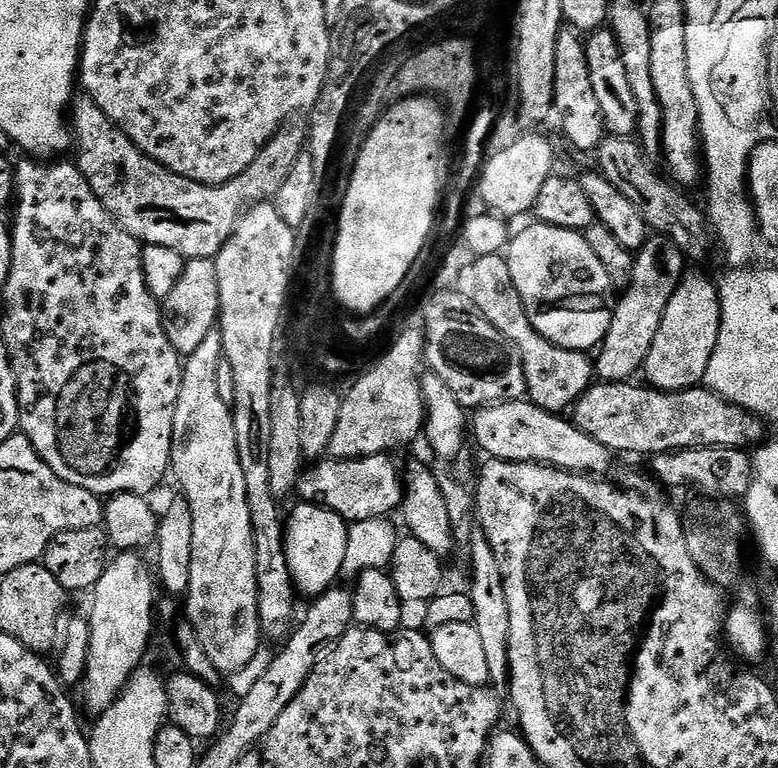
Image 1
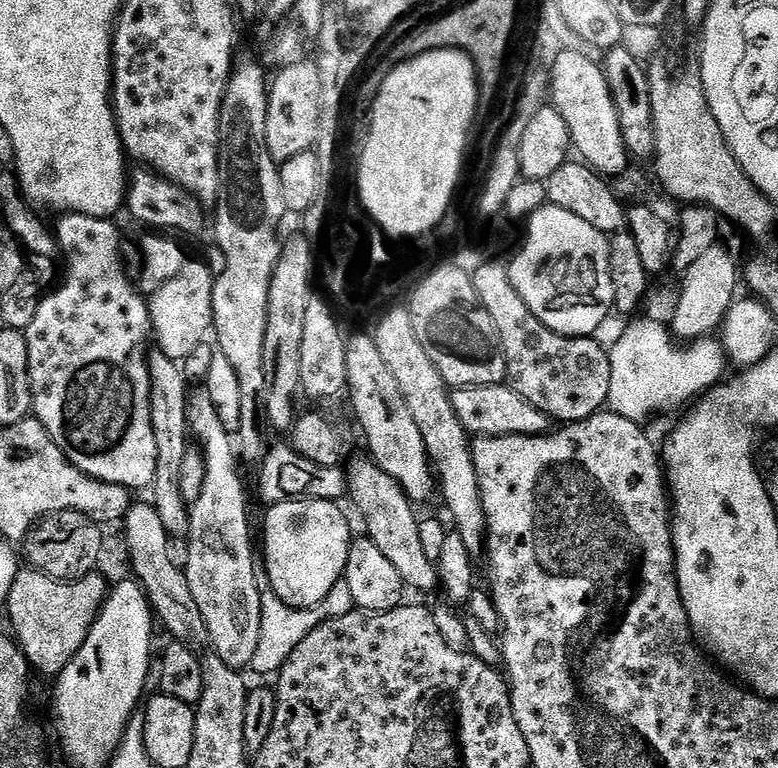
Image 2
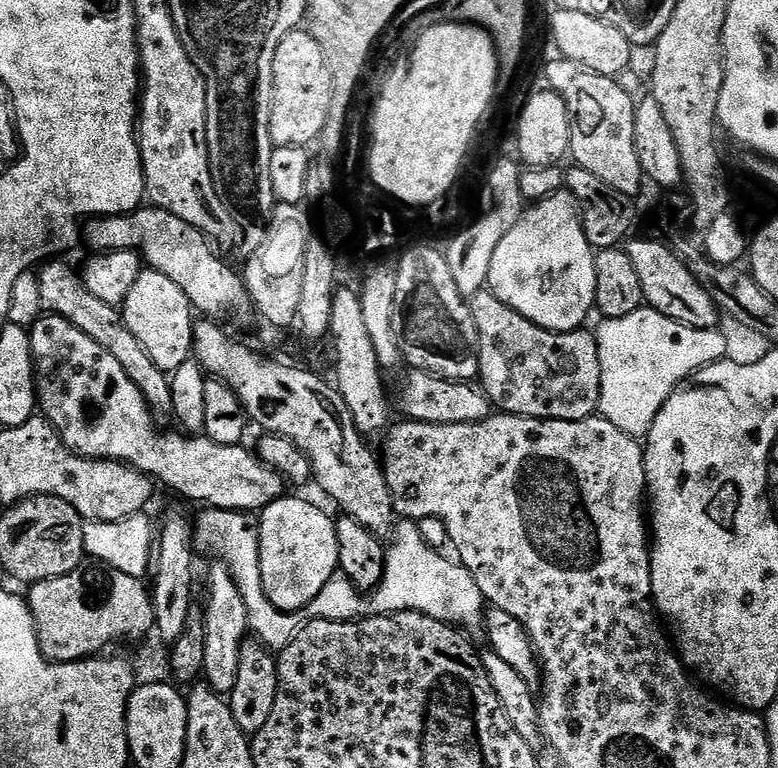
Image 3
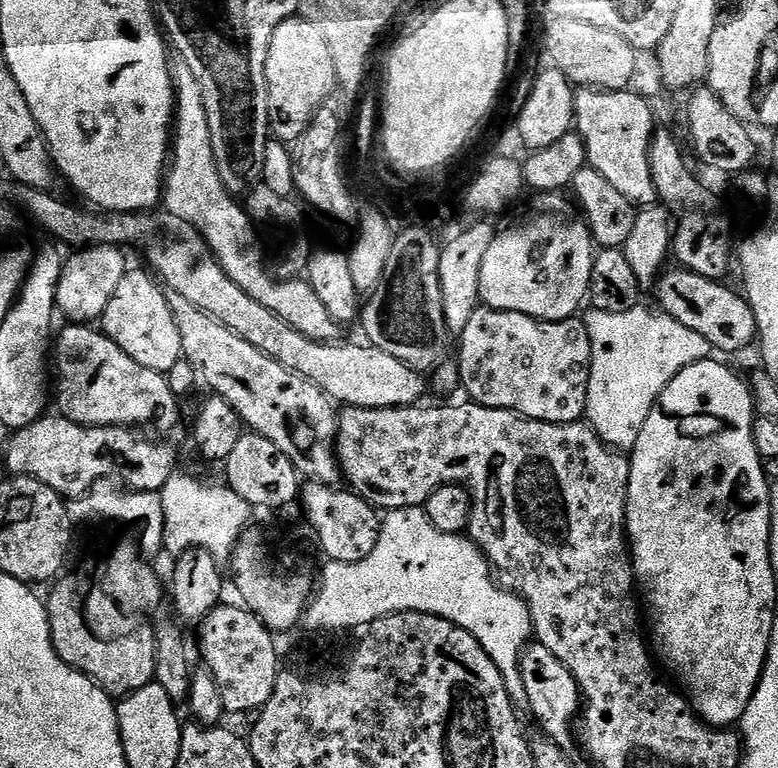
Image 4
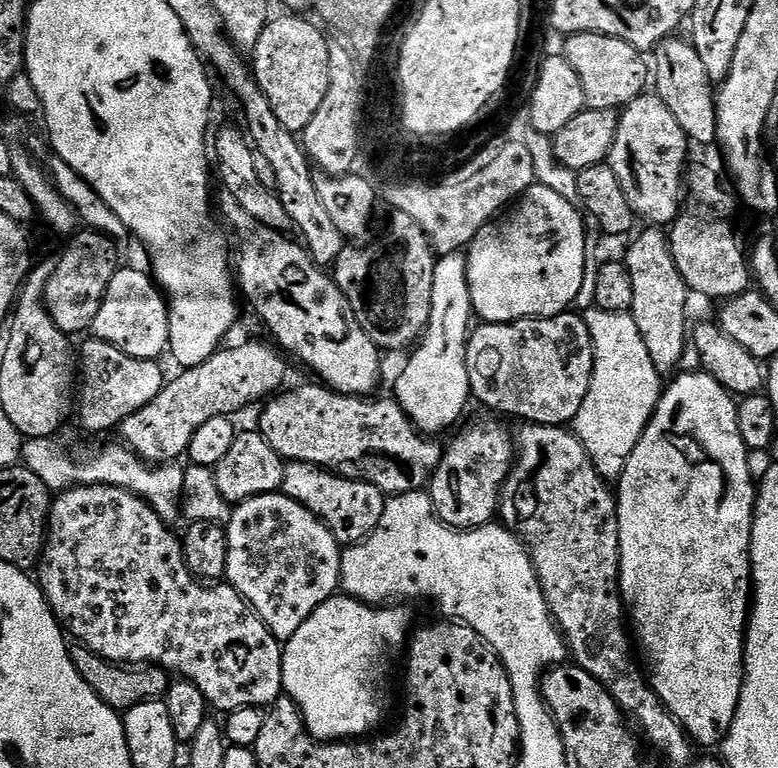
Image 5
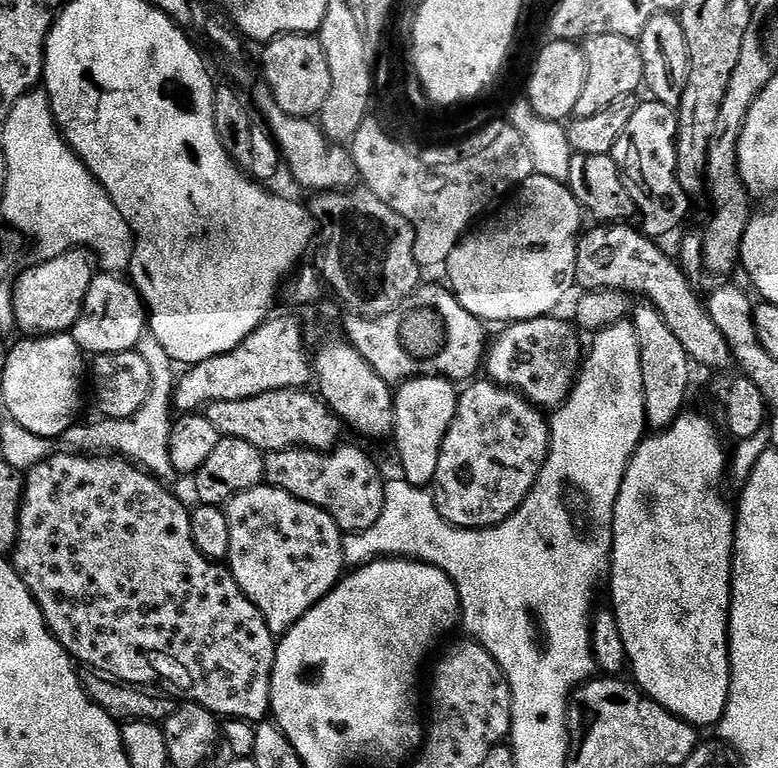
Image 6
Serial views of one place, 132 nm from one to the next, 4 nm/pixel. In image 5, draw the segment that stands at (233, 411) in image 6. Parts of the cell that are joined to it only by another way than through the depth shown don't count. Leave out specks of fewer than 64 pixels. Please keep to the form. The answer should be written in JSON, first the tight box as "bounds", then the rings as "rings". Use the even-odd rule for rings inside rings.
{"bounds":[259,383,444,497],"rings":[[[312,383],[316,384],[304,384],[293,392],[281,391],[259,409],[259,434],[266,438],[266,442],[270,442],[270,446],[274,446],[274,450],[284,461],[306,462],[335,472],[337,476],[370,482],[378,486],[378,490],[382,490],[385,497],[421,491],[431,481],[440,465],[440,459],[444,456],[444,448],[436,441],[439,439],[418,431],[412,425],[412,420],[404,413],[396,399],[376,400],[377,398],[363,396],[343,396],[323,383]]]}

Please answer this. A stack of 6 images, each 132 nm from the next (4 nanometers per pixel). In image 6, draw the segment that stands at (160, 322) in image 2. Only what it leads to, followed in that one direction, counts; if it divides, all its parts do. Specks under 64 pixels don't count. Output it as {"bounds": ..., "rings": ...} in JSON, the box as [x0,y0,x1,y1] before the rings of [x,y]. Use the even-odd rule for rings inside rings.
{"bounds":[70,271,149,357],"rings":[[[101,271],[92,277],[90,290],[86,290],[86,302],[82,302],[82,314],[78,314],[78,322],[70,335],[74,342],[78,342],[81,352],[93,357],[105,356],[139,349],[140,339],[146,334],[149,324],[144,299],[131,279],[115,272]]]}

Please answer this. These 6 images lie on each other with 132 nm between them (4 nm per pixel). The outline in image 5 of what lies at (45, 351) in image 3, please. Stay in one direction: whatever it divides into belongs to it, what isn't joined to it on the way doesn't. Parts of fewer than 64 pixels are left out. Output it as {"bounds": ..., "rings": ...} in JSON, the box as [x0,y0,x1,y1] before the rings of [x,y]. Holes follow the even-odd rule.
{"bounds":[78,338,166,432],"rings":[[[88,338],[78,348],[78,416],[88,432],[108,432],[115,429],[130,414],[150,402],[164,389],[166,375],[155,360],[134,358],[114,346]]]}

